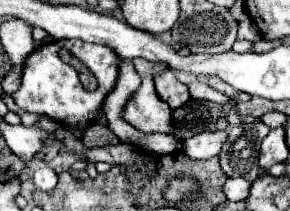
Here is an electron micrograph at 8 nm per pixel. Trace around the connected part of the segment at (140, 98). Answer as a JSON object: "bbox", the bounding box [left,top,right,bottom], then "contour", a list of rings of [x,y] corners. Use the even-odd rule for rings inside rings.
{"bbox":[123,57,173,133],"contour":[[[141,57],[133,59],[133,65],[143,83],[139,91],[129,99],[123,111],[123,119],[143,133],[173,133],[173,111],[155,95],[153,87],[153,75],[159,75],[163,69],[167,69],[167,65],[151,63]]]}

